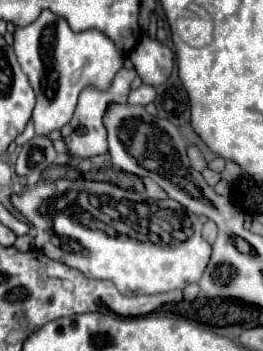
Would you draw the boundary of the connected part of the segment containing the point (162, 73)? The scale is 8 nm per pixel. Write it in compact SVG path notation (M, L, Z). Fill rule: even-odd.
M143 37L139 45L131 51L129 59L133 61L135 71L143 79L143 83L159 87L169 79L175 55L167 45L159 43L157 39Z

